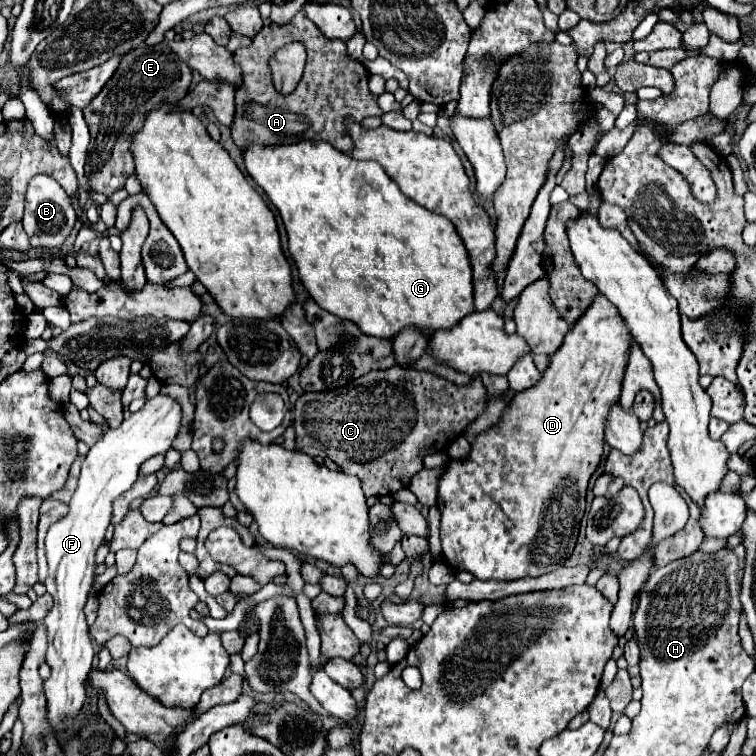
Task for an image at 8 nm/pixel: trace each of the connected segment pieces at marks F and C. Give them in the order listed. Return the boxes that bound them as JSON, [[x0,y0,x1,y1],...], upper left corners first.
[[43,395,181,731],[293,367,487,497]]

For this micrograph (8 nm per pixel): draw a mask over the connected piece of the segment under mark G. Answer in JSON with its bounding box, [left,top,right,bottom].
[243,141,473,339]

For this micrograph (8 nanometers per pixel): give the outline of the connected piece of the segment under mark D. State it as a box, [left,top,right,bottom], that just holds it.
[437,295,631,581]

